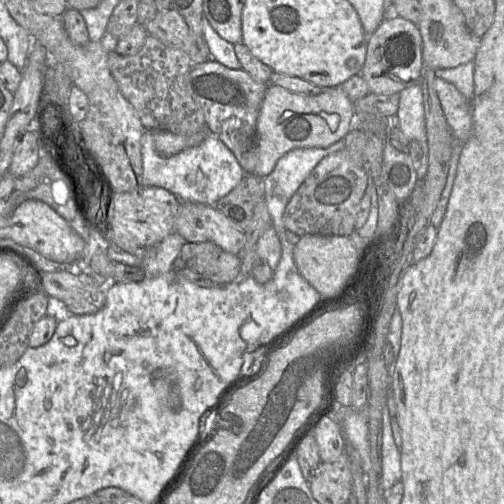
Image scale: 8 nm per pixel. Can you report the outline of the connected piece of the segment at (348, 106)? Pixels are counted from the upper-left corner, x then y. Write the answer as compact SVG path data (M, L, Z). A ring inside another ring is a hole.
M268 85L256 123L257 163L252 174L265 178L277 161L291 150L329 147L344 139L354 121L353 102L340 86L324 89L318 95L302 95Z

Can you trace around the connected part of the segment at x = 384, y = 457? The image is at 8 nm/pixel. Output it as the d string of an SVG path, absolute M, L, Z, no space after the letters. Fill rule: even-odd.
M387 405L382 411L382 438L381 438L381 473L380 485L383 491L390 490L394 484L401 481L401 454L397 447L390 423Z

